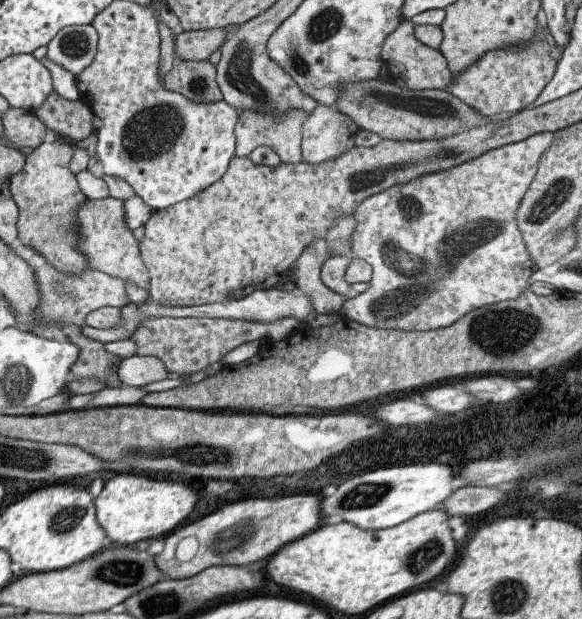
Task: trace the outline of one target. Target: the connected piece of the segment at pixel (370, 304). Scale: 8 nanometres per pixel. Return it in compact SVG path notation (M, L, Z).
M553 132L535 133L531 137L489 150L449 169L423 174L410 179L407 183L392 185L380 191L380 193L371 195L361 201L352 212L354 228L351 239L349 239L348 253L350 256L366 261L372 269L372 274L368 281L369 287L365 291L358 293L355 297L345 300L337 314L377 329L421 331L451 325L472 309L481 308L484 305L494 304L498 301L512 300L520 296L523 290L528 287L527 279L531 277L533 267L522 242L521 233L518 232L518 224L514 220L515 214L530 181L536 174L541 154L552 144L553 136Z

